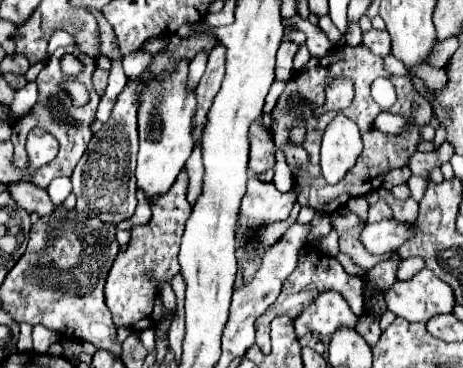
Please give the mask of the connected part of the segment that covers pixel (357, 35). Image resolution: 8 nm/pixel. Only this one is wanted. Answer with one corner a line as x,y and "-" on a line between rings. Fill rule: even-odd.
348,20
345,32
345,40
349,46
357,46
362,41
362,30
359,23

